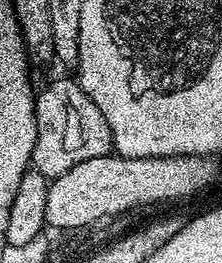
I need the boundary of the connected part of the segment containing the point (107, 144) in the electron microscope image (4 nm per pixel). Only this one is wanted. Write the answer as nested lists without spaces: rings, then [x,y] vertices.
[[[77,80],[54,81],[43,89],[39,88],[34,98],[34,114],[36,143],[32,165],[47,179],[72,171],[72,167],[76,167],[76,163],[84,163],[84,159],[104,157],[113,150],[112,131],[104,115],[100,115],[100,107],[88,99]]]

